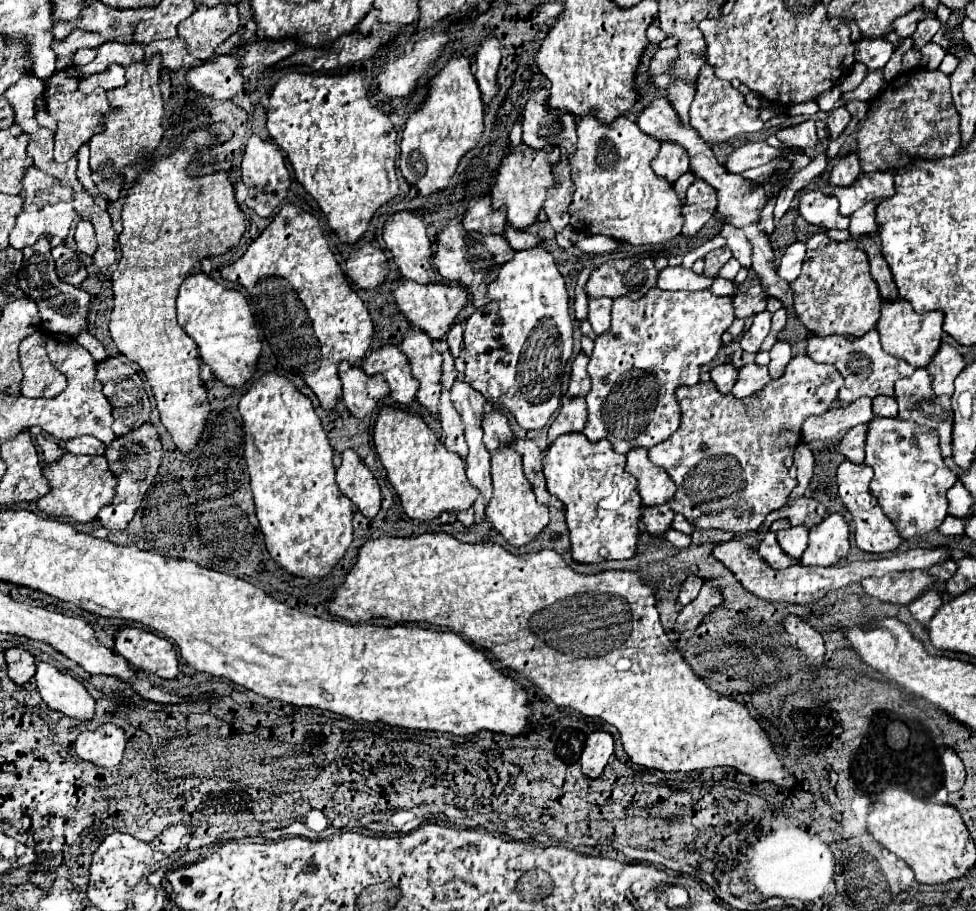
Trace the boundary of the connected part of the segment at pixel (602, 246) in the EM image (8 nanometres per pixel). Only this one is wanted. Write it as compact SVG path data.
M579 234L575 246L581 252L585 252L585 254L605 254L605 252L619 250L623 244L619 244L617 240L611 240L607 236L587 236L587 234Z

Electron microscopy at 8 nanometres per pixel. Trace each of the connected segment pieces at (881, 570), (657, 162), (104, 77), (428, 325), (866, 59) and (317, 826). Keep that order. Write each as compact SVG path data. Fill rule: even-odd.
M739 540L723 542L713 548L713 556L723 562L733 576L743 584L743 588L751 594L755 594L761 600L767 602L783 602L783 604L813 604L821 600L829 590L839 590L841 586L847 586L851 582L861 582L869 576L885 576L893 570L927 570L933 564L939 564L949 558L945 548L937 550L923 550L923 548L911 548L907 552L899 552L891 558L871 560L871 562L851 562L847 566L791 566L787 570L773 570L769 568L757 554L757 550L741 544Z
M661 142L661 150L657 158L651 162L651 168L657 176L665 178L669 184L675 184L679 176L691 170L687 152L679 144L673 144L673 142Z
M113 64L113 70L105 70L105 72L97 74L97 76L89 76L89 84L91 84L91 90L93 88L105 88L105 90L119 88L119 86L127 84L125 68L119 66L119 64Z
M397 280L393 282L393 296L397 300L397 306L401 308L403 316L419 330L429 334L433 340L441 340L451 324L457 322L459 312L467 306L467 290L459 286L449 286L449 284L415 284L409 280Z
M861 40L855 50L855 62L861 62L867 66L869 72L883 70L883 66L889 62L893 54L893 46L889 40Z
M309 810L305 816L301 816L301 818L297 818L297 820L301 820L305 823L305 825L316 832L322 832L326 830L329 827L329 818L326 816L324 812L321 812L321 810ZM325 826L325 829L323 827Z

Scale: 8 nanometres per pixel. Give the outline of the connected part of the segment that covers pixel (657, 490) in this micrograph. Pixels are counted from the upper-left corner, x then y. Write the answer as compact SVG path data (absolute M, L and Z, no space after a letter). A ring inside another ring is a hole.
M633 448L627 454L625 472L629 472L631 476L635 476L639 480L637 490L639 490L645 506L659 506L659 504L669 502L671 496L675 496L675 490L677 490L675 482L663 468L655 466L647 458L645 448Z

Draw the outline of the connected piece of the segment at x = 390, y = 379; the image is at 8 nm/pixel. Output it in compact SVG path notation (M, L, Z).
M383 346L379 350L373 350L367 354L361 366L367 374L381 374L389 388L391 398L403 406L411 406L417 400L419 380L411 376L411 366L407 362L407 356L397 346Z

